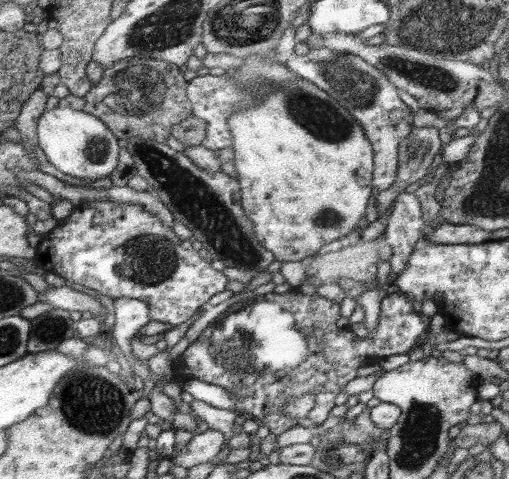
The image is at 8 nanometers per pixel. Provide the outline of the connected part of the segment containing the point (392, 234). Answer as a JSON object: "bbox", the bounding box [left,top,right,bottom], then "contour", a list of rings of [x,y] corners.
{"bbox":[384,190,429,276],"contour":[[[406,190],[398,192],[393,204],[384,233],[387,245],[393,250],[388,259],[392,276],[406,268],[408,256],[412,255],[416,243],[425,237],[424,231],[429,229],[428,223],[422,218],[420,201],[414,193],[407,193]]]}

